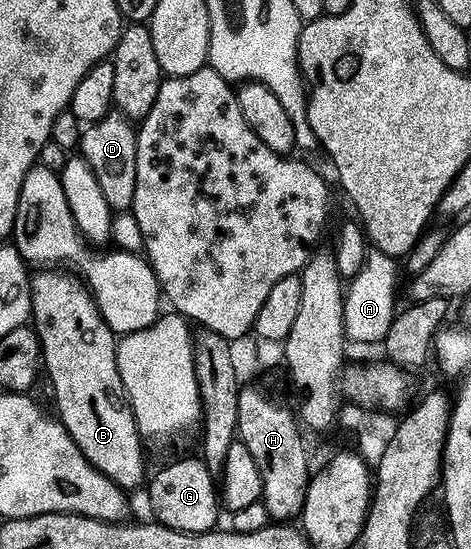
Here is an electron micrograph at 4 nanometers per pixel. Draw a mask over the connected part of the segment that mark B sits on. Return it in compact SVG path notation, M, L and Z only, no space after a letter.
M38 269L30 276L32 327L38 335L44 375L50 378L50 387L54 390L54 403L58 406L57 418L72 437L72 441L76 441L82 456L97 471L104 473L104 477L123 489L138 487L141 483L143 486L148 475L146 459L142 456L144 439L138 432L137 421L134 420L120 373L117 372L116 336L102 320L102 314L89 287L77 274L69 275L66 271L69 270Z

